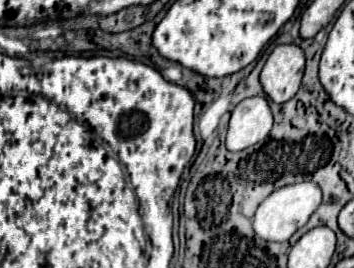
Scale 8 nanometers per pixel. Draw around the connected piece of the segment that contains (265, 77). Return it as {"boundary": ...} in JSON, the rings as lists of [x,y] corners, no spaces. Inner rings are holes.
{"boundary":[[[277,45],[261,71],[265,95],[273,103],[289,101],[301,85],[303,67],[305,55],[297,45]]]}

